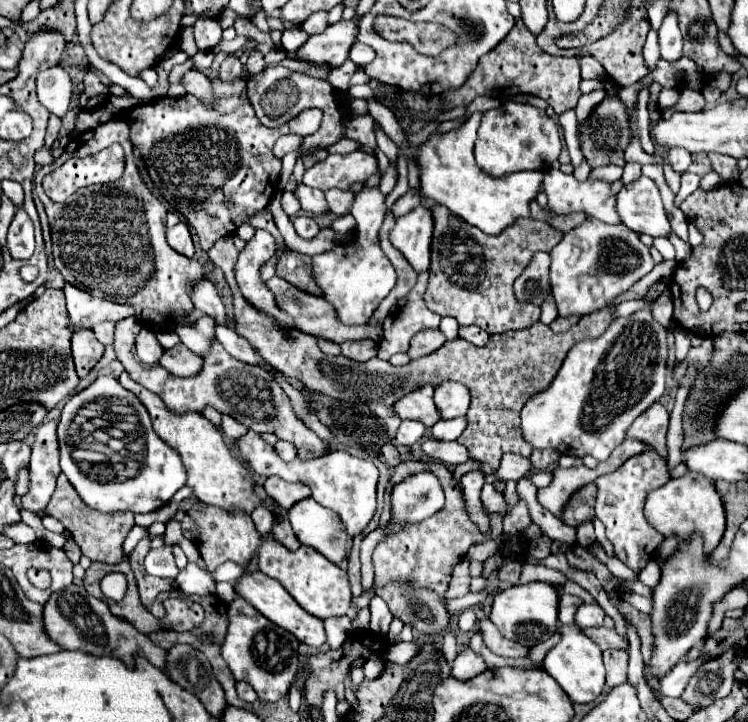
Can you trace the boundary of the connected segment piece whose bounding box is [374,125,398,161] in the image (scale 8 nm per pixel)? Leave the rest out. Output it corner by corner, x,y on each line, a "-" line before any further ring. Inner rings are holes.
380,125
374,128
374,133
378,148
388,157
389,161
397,161
398,148
384,133

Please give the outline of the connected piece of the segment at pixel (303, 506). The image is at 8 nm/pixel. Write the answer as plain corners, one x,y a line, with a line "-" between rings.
305,498
289,508
289,522
301,544
313,546
333,564
345,566
349,556
347,536
331,510
323,508
313,498

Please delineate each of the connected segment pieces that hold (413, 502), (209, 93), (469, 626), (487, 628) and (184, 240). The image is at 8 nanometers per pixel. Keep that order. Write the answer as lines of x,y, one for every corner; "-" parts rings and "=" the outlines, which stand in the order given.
421,470
417,474
407,476
405,480
401,480
399,484
393,486
391,490
391,518
385,526
379,526
377,530
369,532
363,542
361,542
361,572
363,572
363,588
369,588
373,584
373,566
371,566
371,554
375,550
375,546
379,542
383,542
383,538
389,538
391,534
397,534
403,526
407,524
415,524
421,522
429,516
433,516
439,508
443,506
443,488
439,486
439,478
435,478
435,474
431,474
429,470
=
189,70
189,72
183,76
181,84
185,86
187,94
197,96
197,98
203,100
207,106
215,106
215,102
217,102
217,94
213,92
213,84
211,84
211,80
209,80
203,72
199,72
199,70
197,70
197,72
195,72
195,70
=
465,610
458,615
458,626
464,631
472,631
477,625
477,618
473,611
=
489,618
479,620
479,632
483,636
485,646
497,654
497,656
509,656
509,658
523,658
527,654
527,646
519,644
519,642
511,642
507,638
503,638
499,634
499,630
493,626
493,622
=
179,222
177,226
169,228
167,230
167,242
171,244
171,248
175,248
179,254
185,254
185,256
193,256
195,248
193,248
193,240
191,240
191,234
189,234
189,228
185,222

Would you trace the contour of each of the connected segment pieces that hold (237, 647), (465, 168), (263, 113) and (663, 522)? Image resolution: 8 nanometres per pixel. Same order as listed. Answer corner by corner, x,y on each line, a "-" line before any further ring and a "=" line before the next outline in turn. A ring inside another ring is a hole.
239,596
229,604
227,618
229,626
221,644
221,656
229,664
235,680
245,680
251,684
261,700
275,702
283,698
289,692
299,668
299,640
281,626
269,622
269,618
259,614
=
474,112
471,118
455,130
433,132
417,148
415,162
419,164
419,186
425,198
447,206
459,218
481,228
485,234
499,234
511,226
519,216
529,216
529,202
539,192
543,182
541,172
515,172
503,178
495,178
479,170
473,156
473,142
479,128
482,114
=
279,64
267,66
259,76
249,78
247,80
247,94
249,94
251,106
255,108
257,118
269,128
289,122
293,116
297,116
305,108
321,108
323,110
321,128
315,134
303,138
303,142
299,146
301,152
309,152
311,148
329,148
331,144
341,140
343,126
347,126
347,122
351,118
351,114
343,108
343,94
337,90
331,90
331,84
327,84
325,80
317,80
313,76
307,76
305,72
289,70
=
687,472
683,478
671,478
665,486
653,490
645,502
645,518
665,538
675,536
681,544
699,534
703,538
703,552
707,556
717,548
725,532
725,510
719,494
715,492
713,480
707,480
697,472

